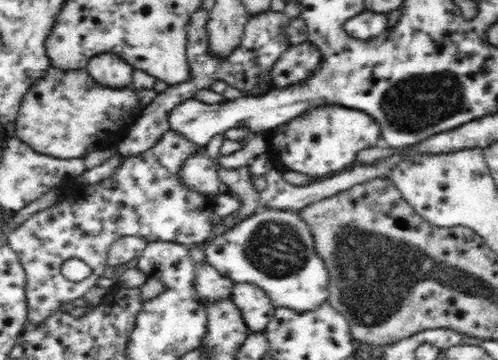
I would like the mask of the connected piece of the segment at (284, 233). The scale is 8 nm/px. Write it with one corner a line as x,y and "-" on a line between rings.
260,212
248,216
244,222
234,228
216,233
214,240
206,246
206,261
218,269
223,276
230,277
233,284
251,282
261,288
272,301
275,308
287,305
296,312
316,309
322,301
329,297
329,272
325,268
323,257
316,253
315,240
312,238
310,225
298,218
294,212

